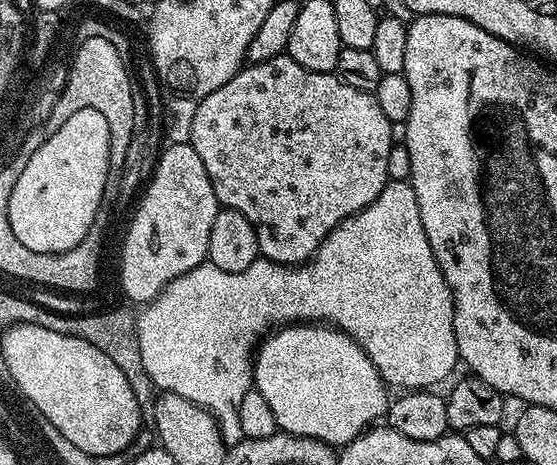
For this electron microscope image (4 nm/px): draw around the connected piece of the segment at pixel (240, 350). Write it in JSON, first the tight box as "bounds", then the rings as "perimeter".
{"bounds":[136,178,459,448],"perimeter":[[[394,178],[392,181],[386,183],[383,193],[375,201],[371,201],[371,205],[367,205],[362,211],[357,212],[357,214],[352,215],[351,218],[343,220],[336,229],[334,229],[326,239],[321,242],[317,254],[313,256],[312,259],[300,264],[300,265],[290,265],[287,263],[276,263],[270,259],[264,257],[259,257],[253,264],[247,269],[243,269],[243,273],[223,273],[223,269],[219,269],[211,262],[200,263],[195,269],[191,269],[187,273],[183,273],[179,277],[175,277],[175,281],[171,281],[166,285],[164,289],[161,290],[161,294],[157,296],[156,299],[150,301],[150,303],[144,304],[140,308],[139,314],[136,316],[137,321],[137,340],[139,341],[139,353],[143,353],[143,369],[147,369],[147,373],[151,377],[154,388],[160,389],[162,392],[170,391],[171,393],[179,394],[181,397],[187,398],[187,400],[194,402],[195,405],[201,406],[203,410],[207,410],[217,419],[218,429],[221,431],[222,441],[225,443],[226,448],[231,448],[240,443],[242,439],[245,438],[243,433],[243,425],[239,421],[239,409],[238,405],[243,401],[243,397],[248,391],[254,386],[253,382],[253,361],[255,358],[255,348],[260,344],[262,338],[270,334],[271,329],[280,329],[286,325],[292,325],[294,323],[320,323],[325,325],[332,325],[337,328],[337,330],[347,333],[358,343],[362,349],[364,349],[367,354],[371,357],[371,361],[377,366],[378,371],[381,372],[382,379],[385,380],[386,384],[393,385],[395,383],[397,386],[401,387],[399,389],[433,389],[438,385],[436,383],[441,383],[449,374],[452,373],[456,367],[459,367],[459,356],[457,353],[457,342],[455,341],[455,317],[453,316],[453,294],[451,289],[447,285],[447,281],[443,277],[443,273],[439,269],[439,265],[435,259],[435,253],[431,251],[431,241],[427,241],[427,233],[423,233],[423,221],[419,217],[419,201],[415,201],[415,189],[413,184],[406,181],[404,178],[397,179]]]}

